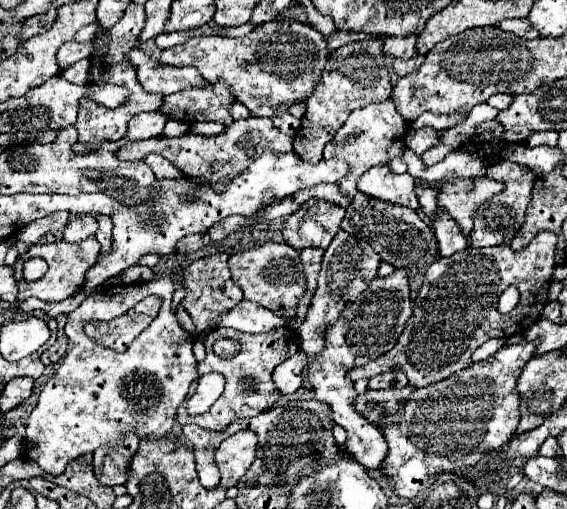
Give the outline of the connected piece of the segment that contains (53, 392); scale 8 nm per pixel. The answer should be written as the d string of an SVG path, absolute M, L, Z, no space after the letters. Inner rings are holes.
M174 278L112 286L86 296L82 304L68 314L66 336L72 348L40 392L38 404L26 426L28 456L44 472L58 476L64 472L64 466L78 456L94 454L100 446L120 446L128 432L134 432L142 440L170 438L176 410L186 398L190 384L198 378L196 358L192 354L194 338L180 328L172 310L174 290ZM150 294L164 298L160 314L124 352L104 348L84 334L84 322L118 318Z

